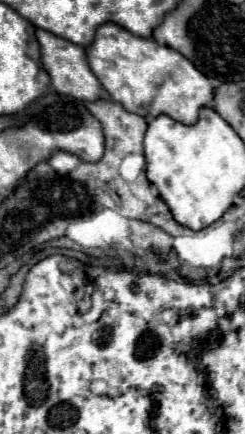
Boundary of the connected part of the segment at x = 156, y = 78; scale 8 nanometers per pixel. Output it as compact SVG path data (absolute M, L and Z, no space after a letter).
M117 24L97 28L95 42L87 48L87 60L111 98L133 114L151 118L165 114L181 124L193 126L199 120L199 108L213 108L215 88L203 72L195 70L191 60L183 58L177 50L159 46L155 40L139 38Z

